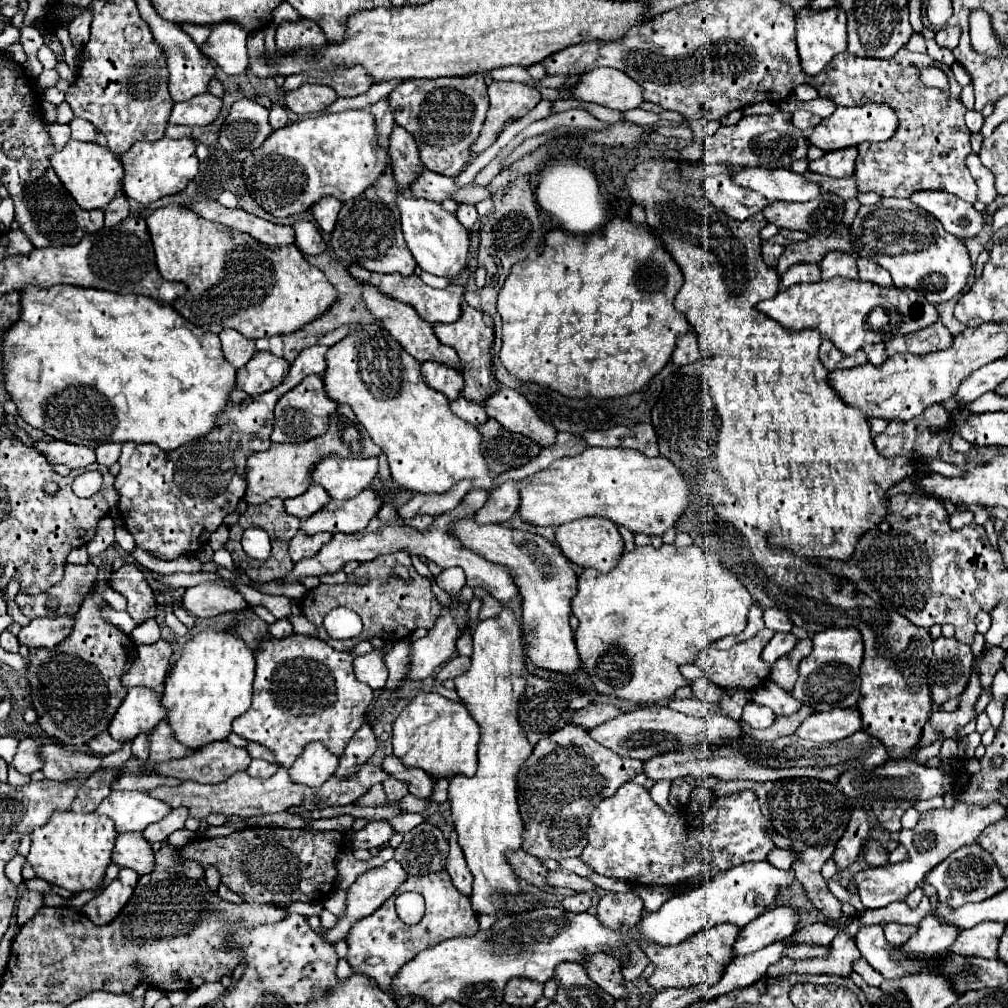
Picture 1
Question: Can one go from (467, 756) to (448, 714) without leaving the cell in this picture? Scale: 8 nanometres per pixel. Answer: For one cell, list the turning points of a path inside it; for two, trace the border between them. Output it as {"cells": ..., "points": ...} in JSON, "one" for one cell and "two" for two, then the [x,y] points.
{"cells":"one","points":[[460,756],[449,748]]}

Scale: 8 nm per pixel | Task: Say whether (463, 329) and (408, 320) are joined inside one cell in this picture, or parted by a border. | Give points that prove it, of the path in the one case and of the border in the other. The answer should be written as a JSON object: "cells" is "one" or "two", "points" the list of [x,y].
{"cells":"two","points":[[433,324],[433,331],[439,338],[439,341],[445,345],[450,345],[457,352],[462,367],[460,370]]}

